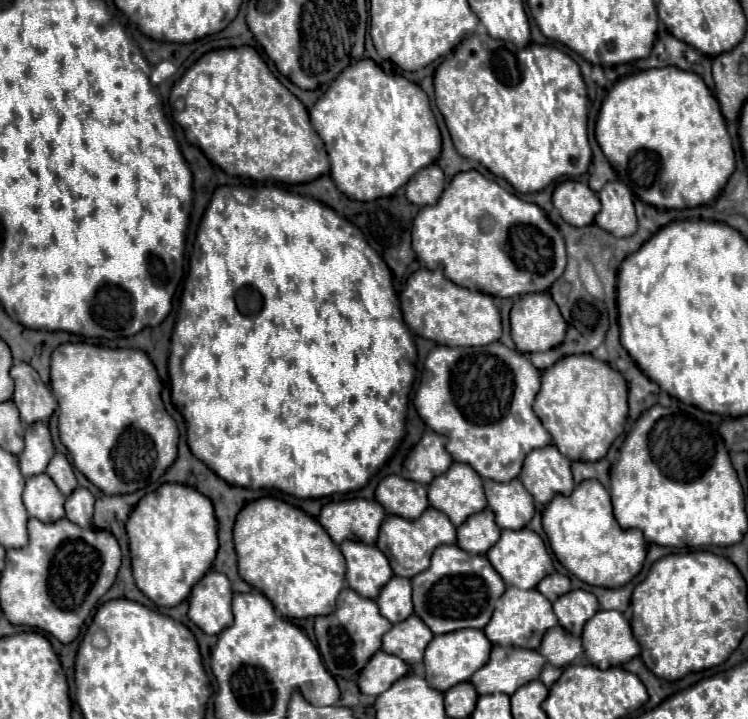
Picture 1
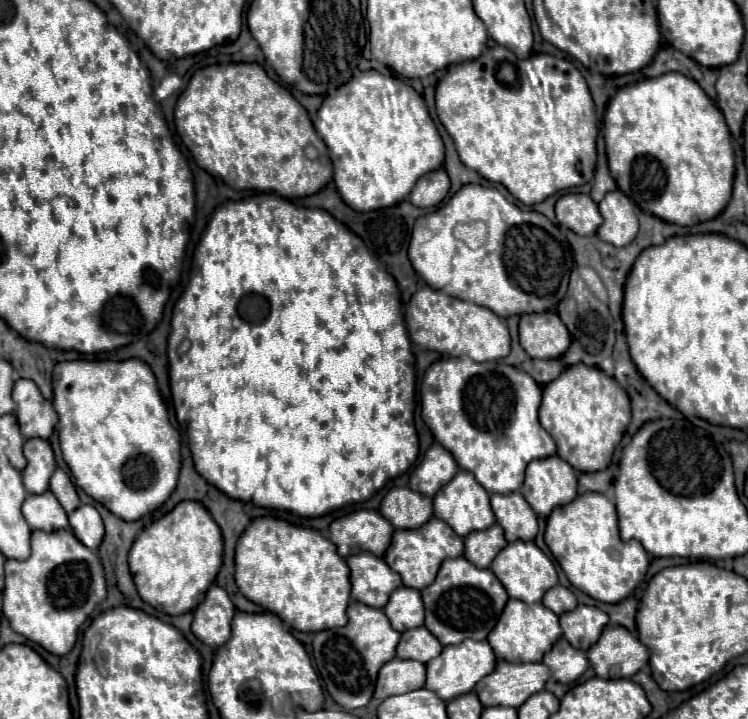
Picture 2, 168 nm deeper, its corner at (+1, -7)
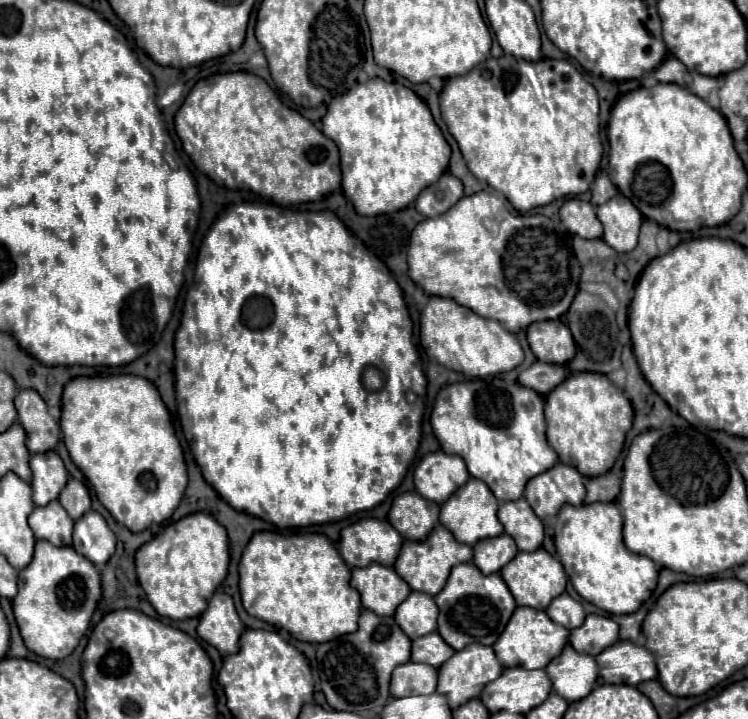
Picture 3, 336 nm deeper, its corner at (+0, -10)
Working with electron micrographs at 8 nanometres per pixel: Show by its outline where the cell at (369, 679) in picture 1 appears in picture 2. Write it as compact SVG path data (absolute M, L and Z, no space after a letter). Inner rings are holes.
M394 657L378 673L374 697L386 699L392 695L416 691L416 689L424 687L424 679L426 679L426 665L424 663Z

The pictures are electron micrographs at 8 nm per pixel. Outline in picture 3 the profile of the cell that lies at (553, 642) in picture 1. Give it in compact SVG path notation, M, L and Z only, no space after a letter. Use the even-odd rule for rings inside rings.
M569 644L557 658L547 664L545 672L549 674L553 688L559 692L559 696L569 702L585 698L585 694L589 694L599 676L595 658L589 654L577 654Z

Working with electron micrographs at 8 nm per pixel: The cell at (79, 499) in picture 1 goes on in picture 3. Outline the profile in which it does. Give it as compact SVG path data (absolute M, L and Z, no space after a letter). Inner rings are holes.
M89 510L75 520L73 548L93 564L105 564L111 558L115 552L115 534L99 512Z

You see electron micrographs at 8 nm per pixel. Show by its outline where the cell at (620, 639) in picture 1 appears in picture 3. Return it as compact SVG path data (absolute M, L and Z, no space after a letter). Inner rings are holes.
M619 640L595 656L599 664L599 674L607 684L629 684L657 678L657 668L653 654L629 640Z

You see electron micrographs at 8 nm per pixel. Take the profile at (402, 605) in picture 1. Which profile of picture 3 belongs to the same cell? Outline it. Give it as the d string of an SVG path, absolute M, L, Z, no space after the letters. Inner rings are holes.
M411 592L395 610L395 622L411 638L425 636L437 628L437 612L433 596L425 592Z

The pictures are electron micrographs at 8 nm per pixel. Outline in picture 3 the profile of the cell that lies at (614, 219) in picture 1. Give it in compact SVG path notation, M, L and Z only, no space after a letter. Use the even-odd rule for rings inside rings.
M617 194L605 204L597 206L597 218L605 228L603 240L611 248L617 252L629 252L637 246L643 216L623 194Z

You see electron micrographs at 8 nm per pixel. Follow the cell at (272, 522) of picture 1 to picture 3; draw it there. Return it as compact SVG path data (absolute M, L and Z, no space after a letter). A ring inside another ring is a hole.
M261 530L253 534L239 562L239 588L245 610L289 632L303 642L329 642L357 630L361 610L359 594L349 586L347 566L321 534L279 534Z

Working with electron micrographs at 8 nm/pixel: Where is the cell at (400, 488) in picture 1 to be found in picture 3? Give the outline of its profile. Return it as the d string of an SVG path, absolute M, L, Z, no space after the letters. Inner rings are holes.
M405 492L393 500L387 518L403 538L425 538L425 534L437 524L439 504L421 498L417 492Z

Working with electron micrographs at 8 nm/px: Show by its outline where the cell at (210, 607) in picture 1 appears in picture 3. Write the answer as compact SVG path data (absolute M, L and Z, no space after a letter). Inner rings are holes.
M223 590L215 592L207 610L199 616L197 634L215 646L223 656L237 652L237 642L243 632L243 624L237 616L233 598Z

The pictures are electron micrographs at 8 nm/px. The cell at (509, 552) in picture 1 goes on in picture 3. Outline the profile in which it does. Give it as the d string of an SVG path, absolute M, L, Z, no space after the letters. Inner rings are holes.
M537 548L533 552L519 552L509 564L501 568L501 576L509 586L511 594L515 596L517 606L531 606L537 610L545 610L555 596L565 592L565 584L567 584L563 566L543 548Z

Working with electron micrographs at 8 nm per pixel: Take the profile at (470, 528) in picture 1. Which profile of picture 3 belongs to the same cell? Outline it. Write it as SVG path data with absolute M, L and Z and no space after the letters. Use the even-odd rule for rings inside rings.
M499 534L495 538L485 538L479 540L473 546L473 564L483 572L483 574L493 574L499 572L509 558L517 554L517 546L509 534Z

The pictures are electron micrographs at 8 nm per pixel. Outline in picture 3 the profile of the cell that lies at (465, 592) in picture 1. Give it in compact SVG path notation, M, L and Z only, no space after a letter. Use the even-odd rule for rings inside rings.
M473 562L457 564L449 574L447 584L433 600L439 608L437 632L453 650L463 650L463 646L473 642L491 646L499 638L517 606L503 578L499 574L481 574Z

